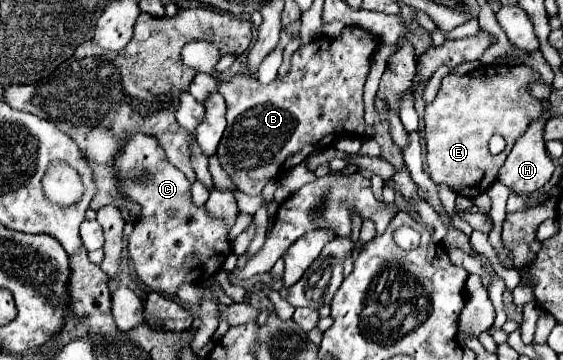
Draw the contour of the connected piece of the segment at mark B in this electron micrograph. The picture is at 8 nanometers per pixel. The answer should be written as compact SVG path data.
M346 26L340 38L316 38L314 42L298 48L290 58L290 70L284 78L276 78L270 84L260 84L258 78L248 76L246 72L232 76L227 82L218 82L218 92L226 98L228 106L228 126L224 136L218 144L218 160L224 172L230 176L232 184L250 194L258 196L262 188L280 176L280 168L292 156L292 166L304 162L314 150L324 150L332 146L342 136L370 136L370 128L364 122L364 104L362 104L362 90L366 76L370 72L370 60L378 46L376 36L368 30Z

